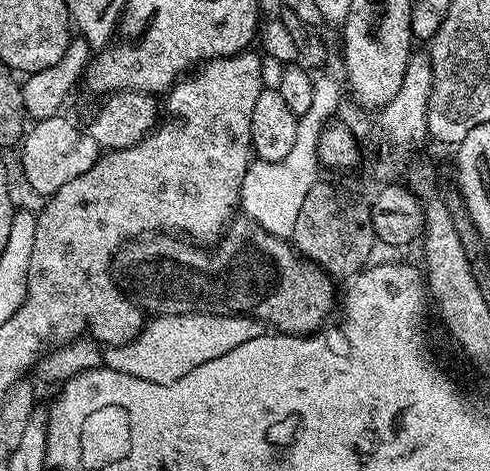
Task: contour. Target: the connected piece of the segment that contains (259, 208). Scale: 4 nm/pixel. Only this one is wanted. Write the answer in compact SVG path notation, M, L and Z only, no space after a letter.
M322 72L314 79L312 88L312 105L308 112L302 114L296 128L296 144L292 144L292 152L284 156L284 160L263 164L251 161L250 167L244 172L244 184L240 199L240 210L249 221L256 222L270 234L279 236L293 235L296 216L300 216L300 204L304 204L304 196L319 181L320 163L318 161L317 144L321 134L334 114L338 101L342 98L343 87L332 75Z

